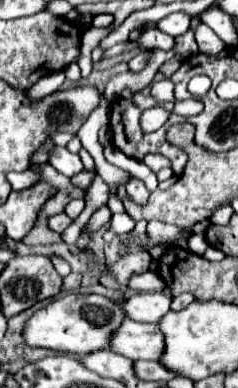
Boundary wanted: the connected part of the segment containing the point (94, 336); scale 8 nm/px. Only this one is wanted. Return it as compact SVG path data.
M65 295L55 299L47 307L39 309L25 325L23 337L31 347L45 347L61 353L87 355L91 351L101 351L109 347L109 339L115 329L121 327L125 319L125 311L119 303L111 303L111 299L103 295Z

